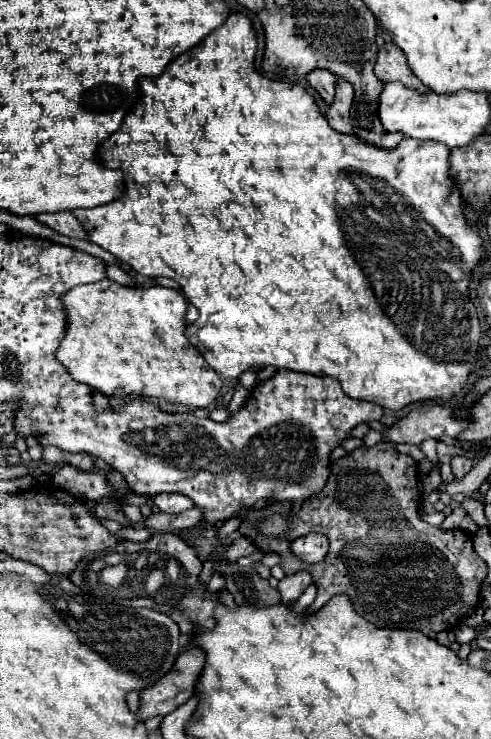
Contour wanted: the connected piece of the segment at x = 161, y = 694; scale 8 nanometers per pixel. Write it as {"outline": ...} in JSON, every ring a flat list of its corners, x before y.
{"outline":[[188,649,176,659,174,667,152,687,140,691,138,719,146,721,156,715,168,715,186,703,196,689,196,679,204,667,204,651]]}

